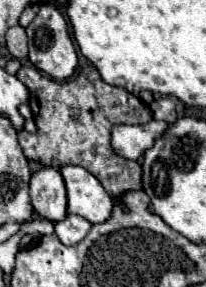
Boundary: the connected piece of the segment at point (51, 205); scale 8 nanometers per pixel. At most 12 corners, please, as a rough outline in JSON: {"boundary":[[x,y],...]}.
{"boundary":[[57,169],[31,177],[33,209],[49,219],[67,217],[65,183]]}

